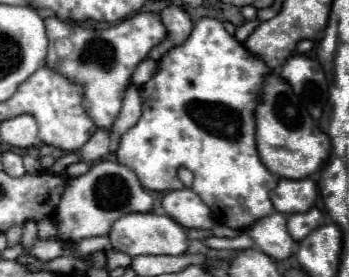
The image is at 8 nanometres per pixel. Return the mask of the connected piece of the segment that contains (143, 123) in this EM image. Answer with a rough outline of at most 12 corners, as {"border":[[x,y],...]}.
{"border":[[196,21],[140,87],[118,163],[240,231],[274,213],[254,141],[270,69]]}

